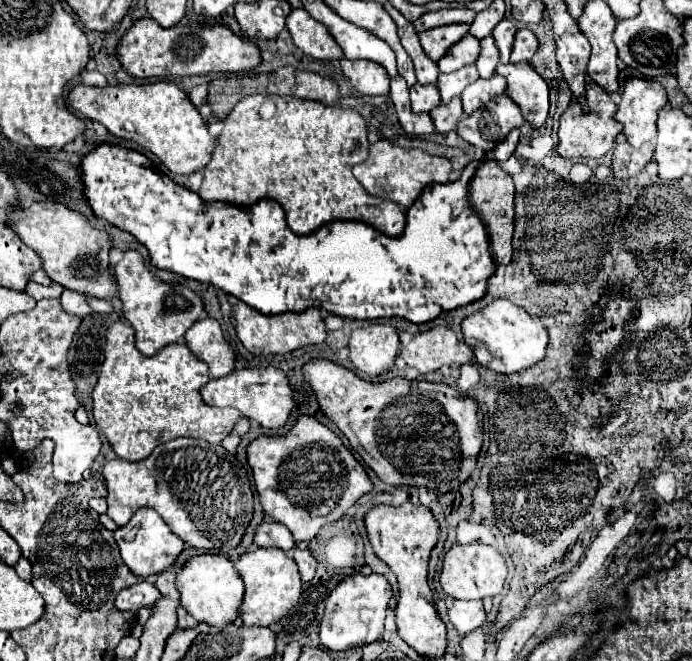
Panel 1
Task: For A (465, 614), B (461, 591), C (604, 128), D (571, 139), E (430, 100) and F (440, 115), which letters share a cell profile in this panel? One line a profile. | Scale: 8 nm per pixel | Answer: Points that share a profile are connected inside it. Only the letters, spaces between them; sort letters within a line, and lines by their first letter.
A
B
C D
E
F

